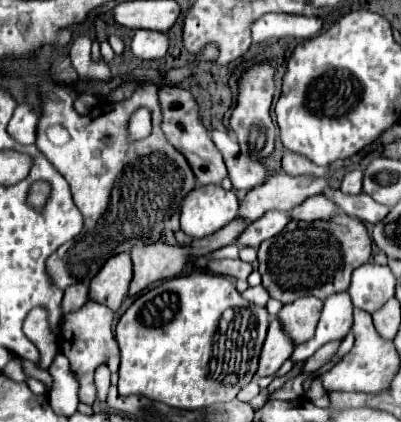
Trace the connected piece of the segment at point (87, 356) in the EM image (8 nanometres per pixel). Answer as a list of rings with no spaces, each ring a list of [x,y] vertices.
[[[88,301],[82,309],[80,309],[80,319],[78,319],[78,329],[72,329],[72,333],[68,333],[66,337],[66,347],[64,353],[70,361],[70,369],[76,375],[78,383],[80,383],[80,401],[86,405],[92,405],[96,401],[96,385],[94,385],[94,373],[100,365],[108,363],[110,355],[120,355],[118,343],[114,339],[112,333],[112,321],[114,321],[114,311],[98,301]]]

